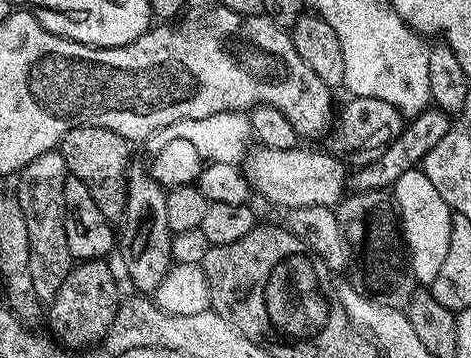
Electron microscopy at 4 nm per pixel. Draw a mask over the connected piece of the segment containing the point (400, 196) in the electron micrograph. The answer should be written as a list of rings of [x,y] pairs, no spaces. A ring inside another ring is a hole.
[[[419,167],[405,171],[405,175],[397,179],[393,186],[393,196],[403,226],[403,240],[407,243],[411,275],[420,286],[429,287],[433,279],[437,279],[437,271],[441,271],[441,263],[445,260],[453,211]]]

